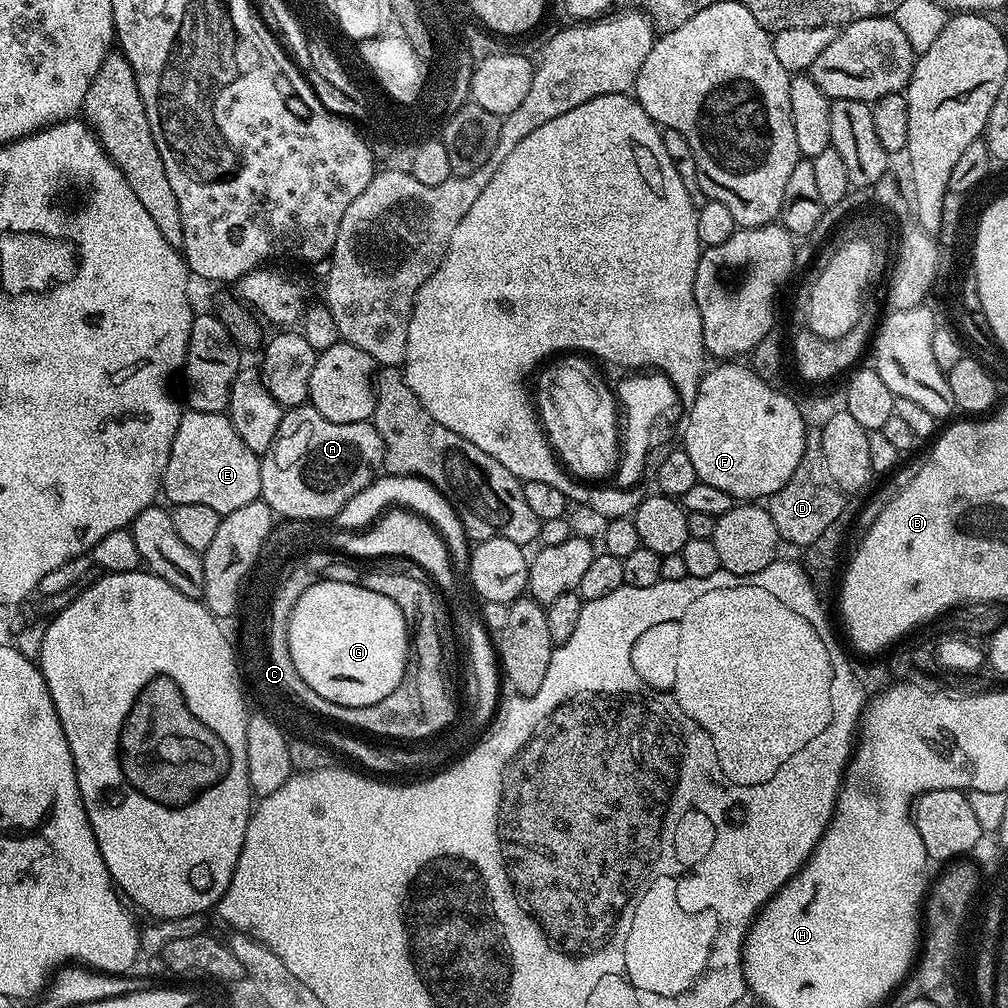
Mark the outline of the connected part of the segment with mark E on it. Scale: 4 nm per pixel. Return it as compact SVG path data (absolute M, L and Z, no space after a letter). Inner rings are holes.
M185 411L166 462L163 499L168 499L172 506L210 506L210 510L225 516L246 506L246 502L261 499L260 462L261 457L238 438L238 430L234 430L224 412Z

